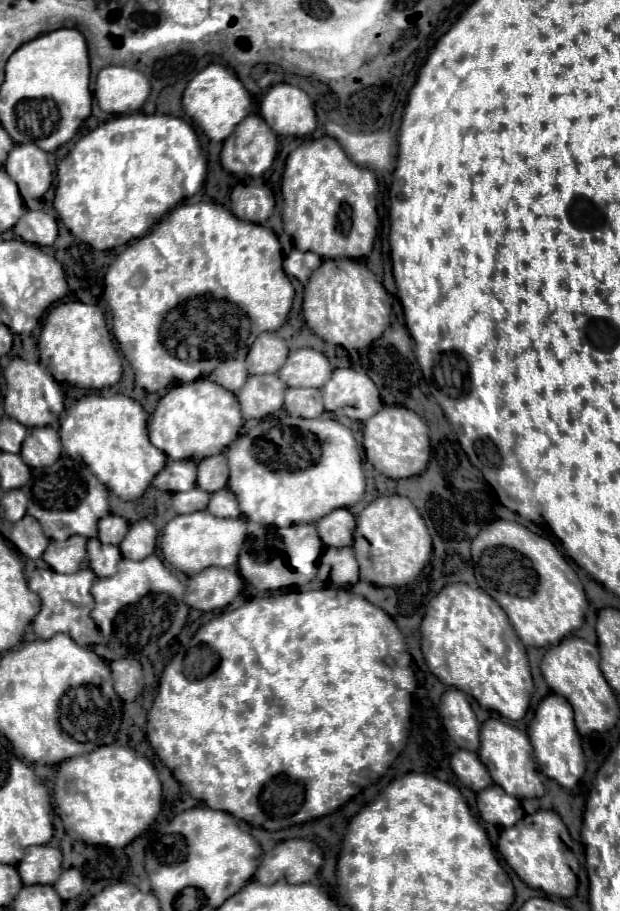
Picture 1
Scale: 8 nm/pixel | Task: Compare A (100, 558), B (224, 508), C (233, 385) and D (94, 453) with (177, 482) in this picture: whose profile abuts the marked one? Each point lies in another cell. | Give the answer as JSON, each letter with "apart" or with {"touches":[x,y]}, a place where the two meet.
{"A":"apart","B":"apart","C":"apart","D":{"touches":[159,471]}}

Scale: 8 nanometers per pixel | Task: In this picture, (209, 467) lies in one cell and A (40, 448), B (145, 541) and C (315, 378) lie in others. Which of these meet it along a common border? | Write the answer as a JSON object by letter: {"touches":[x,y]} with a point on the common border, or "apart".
{"A":"apart","B":"apart","C":"apart"}

